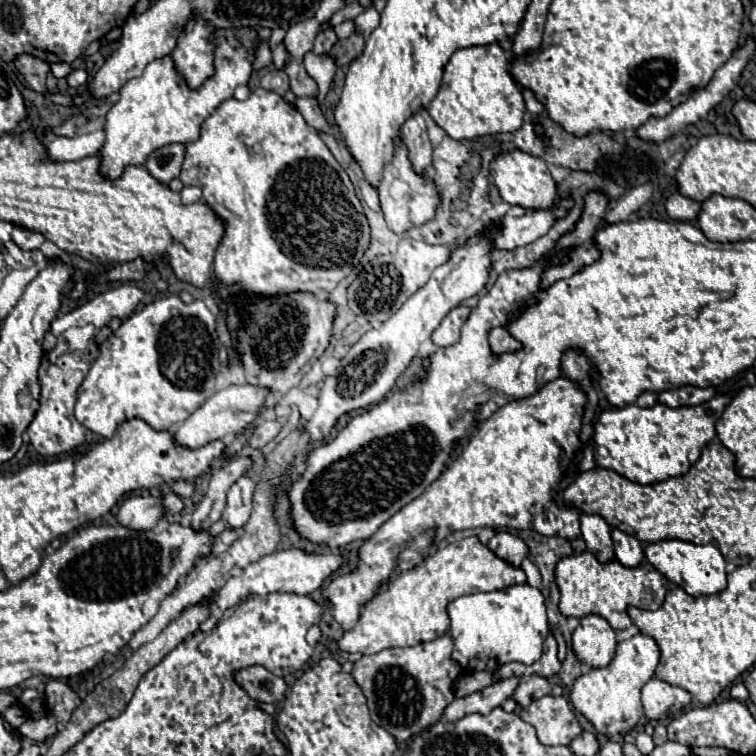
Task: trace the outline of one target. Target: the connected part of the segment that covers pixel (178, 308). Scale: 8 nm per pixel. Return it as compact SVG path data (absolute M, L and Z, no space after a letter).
M179 296L159 298L125 318L119 330L99 346L99 356L77 390L75 418L103 438L111 438L117 424L129 418L143 418L155 430L169 430L187 420L215 390L215 376L211 370L215 368L217 352L221 352L221 342L215 316L201 300L185 304Z

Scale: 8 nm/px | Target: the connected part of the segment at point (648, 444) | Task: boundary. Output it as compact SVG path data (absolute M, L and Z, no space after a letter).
M715 396L709 402L687 408L667 408L665 404L655 404L653 408L639 408L637 404L609 408L595 424L595 462L637 484L683 476L699 460L703 446L715 438L715 420L719 420L731 400L731 396Z

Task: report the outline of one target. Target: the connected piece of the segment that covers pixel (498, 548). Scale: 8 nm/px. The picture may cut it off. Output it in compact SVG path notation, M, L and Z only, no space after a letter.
M499 530L495 532L495 536L489 540L487 544L499 558L503 558L505 562L513 564L513 566L521 566L521 560L529 554L527 550L527 544L519 538L519 536L513 536L505 530Z

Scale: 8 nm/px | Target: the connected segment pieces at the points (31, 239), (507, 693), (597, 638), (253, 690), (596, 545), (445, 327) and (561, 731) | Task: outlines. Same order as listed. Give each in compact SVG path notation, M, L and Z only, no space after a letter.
M15 226L13 242L19 244L19 248L23 248L23 250L37 250L37 248L45 242L45 236L39 234L39 232L33 232L33 230L29 230L29 228Z
M513 676L513 678L507 678L507 680L499 680L487 688L483 688L481 692L475 692L475 694L469 694L465 698L457 698L453 700L447 708L445 708L445 718L455 722L459 718L463 718L465 714L473 714L473 712L479 712L479 714L487 714L491 712L493 708L501 706L507 698L511 698L511 694L515 692L519 684L519 678Z
M583 616L581 624L573 632L573 652L591 668L607 666L615 656L615 646L615 630L603 616Z
M263 666L241 668L235 674L235 682L253 698L255 702L271 702L277 704L283 700L287 684L283 678L271 674Z
M583 514L581 518L581 536L587 544L589 552L595 552L597 560L613 560L613 540L611 540L611 526L595 514Z
M467 306L453 308L443 318L443 322L439 324L439 328L433 332L433 342L437 346L441 346L441 348L447 348L447 346L457 344L459 342L459 334L461 334L461 326L469 318L469 314L471 314L471 308L467 308Z
M549 694L533 700L519 716L537 730L537 738L545 746L569 746L583 732L565 696Z

